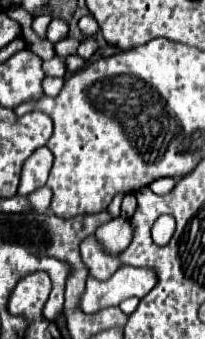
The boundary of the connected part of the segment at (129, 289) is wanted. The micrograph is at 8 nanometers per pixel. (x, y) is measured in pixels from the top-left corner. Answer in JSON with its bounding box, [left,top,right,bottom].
[79,265,157,314]

